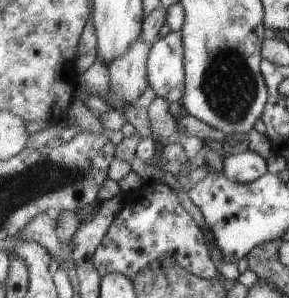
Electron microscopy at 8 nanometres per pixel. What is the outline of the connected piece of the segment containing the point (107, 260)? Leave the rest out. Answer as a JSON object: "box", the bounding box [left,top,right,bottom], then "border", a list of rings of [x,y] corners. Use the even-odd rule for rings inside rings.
{"box":[94,189,220,281],"border":[[[167,189],[163,193],[155,193],[151,197],[141,197],[137,201],[131,201],[131,203],[127,203],[123,207],[123,210],[117,215],[111,228],[107,231],[105,239],[97,249],[94,256],[94,265],[102,277],[110,272],[116,272],[127,275],[134,281],[134,276],[138,275],[139,271],[142,271],[149,263],[164,254],[171,254],[168,256],[173,256],[183,268],[193,272],[198,277],[211,280],[218,278],[220,274],[217,271],[217,263],[213,263],[213,259],[209,255],[207,245],[208,240],[205,233],[203,233],[203,229],[189,215],[189,211],[185,211],[185,207],[181,205],[177,193],[173,189]]]}

